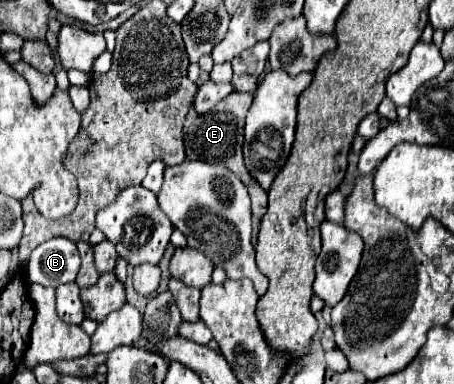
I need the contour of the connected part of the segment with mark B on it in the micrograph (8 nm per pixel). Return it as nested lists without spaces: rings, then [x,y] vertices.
[[[53,237],[41,243],[41,247],[31,253],[27,263],[27,275],[31,283],[59,287],[61,283],[75,281],[79,267],[81,257],[77,251],[77,243],[67,237]]]

